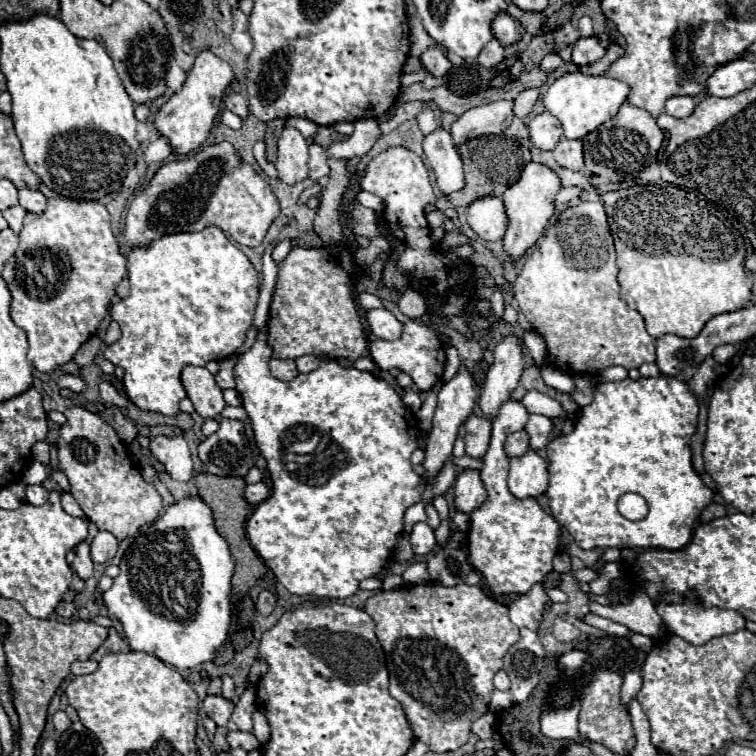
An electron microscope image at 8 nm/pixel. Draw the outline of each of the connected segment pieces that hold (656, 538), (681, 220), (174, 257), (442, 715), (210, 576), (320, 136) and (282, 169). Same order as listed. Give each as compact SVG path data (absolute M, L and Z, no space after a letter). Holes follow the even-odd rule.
M658 376L658 378L626 378L622 382L602 382L596 386L594 400L580 410L574 430L568 436L558 436L546 446L548 460L552 460L550 486L546 492L552 516L572 534L574 542L584 548L664 548L682 550L690 538L700 512L714 500L710 490L692 468L690 438L698 424L696 394L686 382ZM636 492L648 502L648 516L644 520L626 520L616 504L622 494Z
M672 184L632 186L626 190L606 192L602 202L606 206L618 254L620 298L624 298L632 310L642 314L650 336L660 338L664 334L676 334L682 338L696 338L712 316L734 312L750 304L752 282L744 272L744 240L710 202L704 202L704 198L698 198L694 192L680 190Z
M208 226L204 228L202 232L176 232L176 234L166 234L164 238L156 238L152 240L148 246L136 246L132 248L132 252L128 254L128 278L130 278L130 296L126 300L120 300L116 302L112 308L110 308L110 314L112 318L120 324L120 330L122 330L122 338L110 346L106 346L104 350L104 358L110 360L114 366L120 366L124 368L124 378L122 378L122 384L124 384L124 390L128 394L128 400L134 402L138 408L142 410L152 410L152 412L160 412L164 416L176 416L178 414L178 402L182 398L186 398L186 392L184 392L184 386L180 384L180 372L186 364L206 364L210 360L222 360L222 358L228 358L232 356L246 340L246 330L252 326L252 318L254 318L254 308L256 308L256 302L258 302L258 274L254 270L254 266L250 264L250 260L246 258L246 254L236 246L232 244L226 234L216 228L216 226Z
M440 584L402 586L390 592L378 592L366 600L364 612L376 622L376 638L386 652L390 672L390 694L402 704L414 736L432 752L458 750L468 742L470 724L488 710L494 690L492 678L502 668L502 658L518 642L518 626L512 626L508 608L484 594L480 586L458 584L452 588Z
M184 498L176 504L172 504L144 534L140 534L132 546L126 550L122 562L120 562L120 574L114 578L114 586L110 590L104 592L104 604L108 608L108 614L118 618L122 622L122 628L124 628L124 636L130 644L132 650L140 650L140 652L146 652L146 654L152 654L156 658L160 658L162 662L166 664L172 664L176 668L196 668L208 660L214 658L216 650L224 644L226 640L226 634L228 634L228 626L230 626L230 578L232 578L232 572L234 572L234 564L232 564L232 558L230 558L230 550L228 550L228 544L226 540L216 532L214 528L214 520L212 520L212 512L210 508L200 500L200 498Z
M322 126L322 128L318 128L316 130L316 134L314 134L314 142L316 144L320 144L320 146L330 146L332 142L336 142L336 140L342 140L344 136L342 134L338 134L338 132L334 132L334 130L330 130L330 128L326 128L326 126Z
M284 128L278 138L278 178L296 184L308 178L308 142L296 128Z

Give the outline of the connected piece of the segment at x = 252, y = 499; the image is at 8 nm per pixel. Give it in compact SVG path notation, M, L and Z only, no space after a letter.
M264 482L248 484L248 486L246 486L246 490L244 490L244 498L246 498L252 506L256 506L256 504L260 504L262 500L266 500L266 498L268 498L268 486L266 486Z

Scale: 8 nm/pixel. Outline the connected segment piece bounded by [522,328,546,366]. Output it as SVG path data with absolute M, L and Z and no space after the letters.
M528 328L528 330L524 332L522 342L524 342L524 346L528 348L530 356L534 358L534 362L536 362L538 366L546 362L546 346L544 346L544 340L542 340L532 328Z

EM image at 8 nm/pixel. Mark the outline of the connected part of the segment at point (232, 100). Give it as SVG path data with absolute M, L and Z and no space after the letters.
M230 92L224 96L224 104L228 110L232 110L234 114L238 114L240 118L246 118L250 112L248 112L248 104L246 104L246 98L238 92Z

